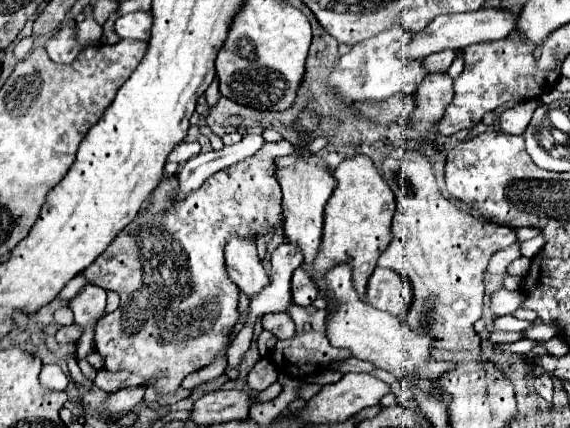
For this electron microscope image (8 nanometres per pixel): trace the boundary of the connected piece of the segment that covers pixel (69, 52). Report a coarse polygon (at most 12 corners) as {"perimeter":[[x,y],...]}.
{"perimeter":[[69,23],[45,45],[55,63],[71,63],[83,49]]}

